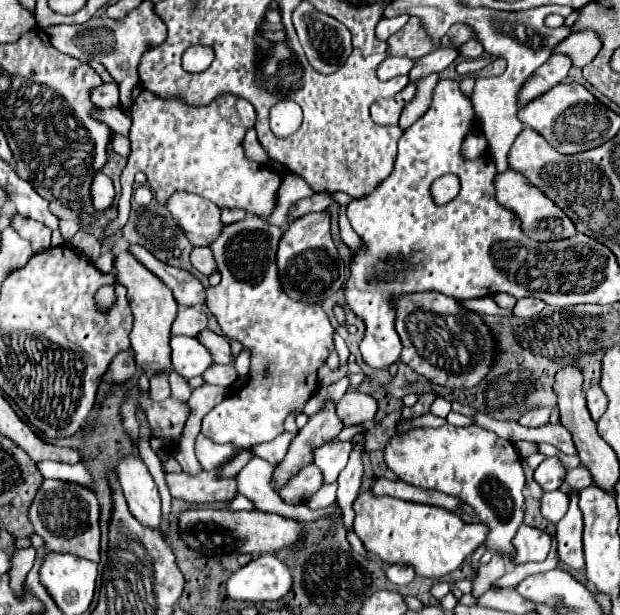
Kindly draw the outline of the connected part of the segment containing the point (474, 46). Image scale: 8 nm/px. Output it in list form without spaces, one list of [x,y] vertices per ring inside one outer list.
[[[470,40],[458,48],[459,54],[469,59],[479,58],[483,52],[483,46],[476,40]]]

